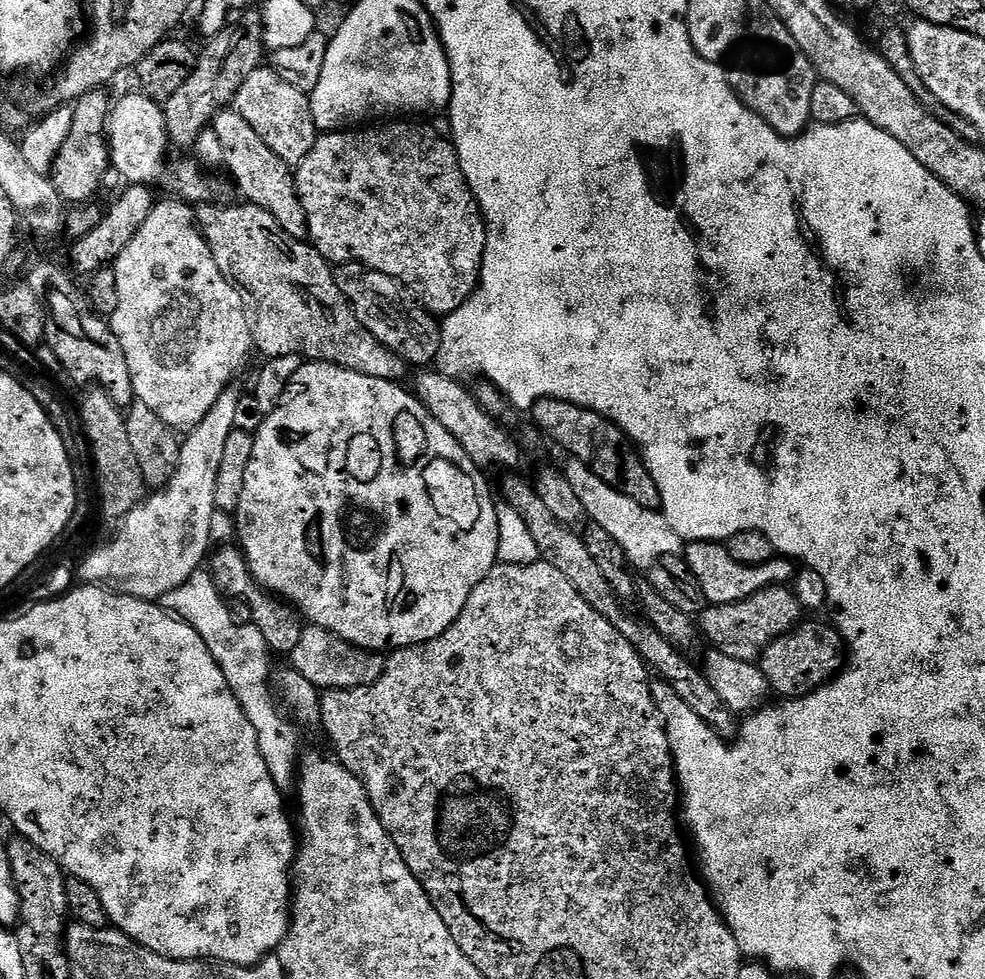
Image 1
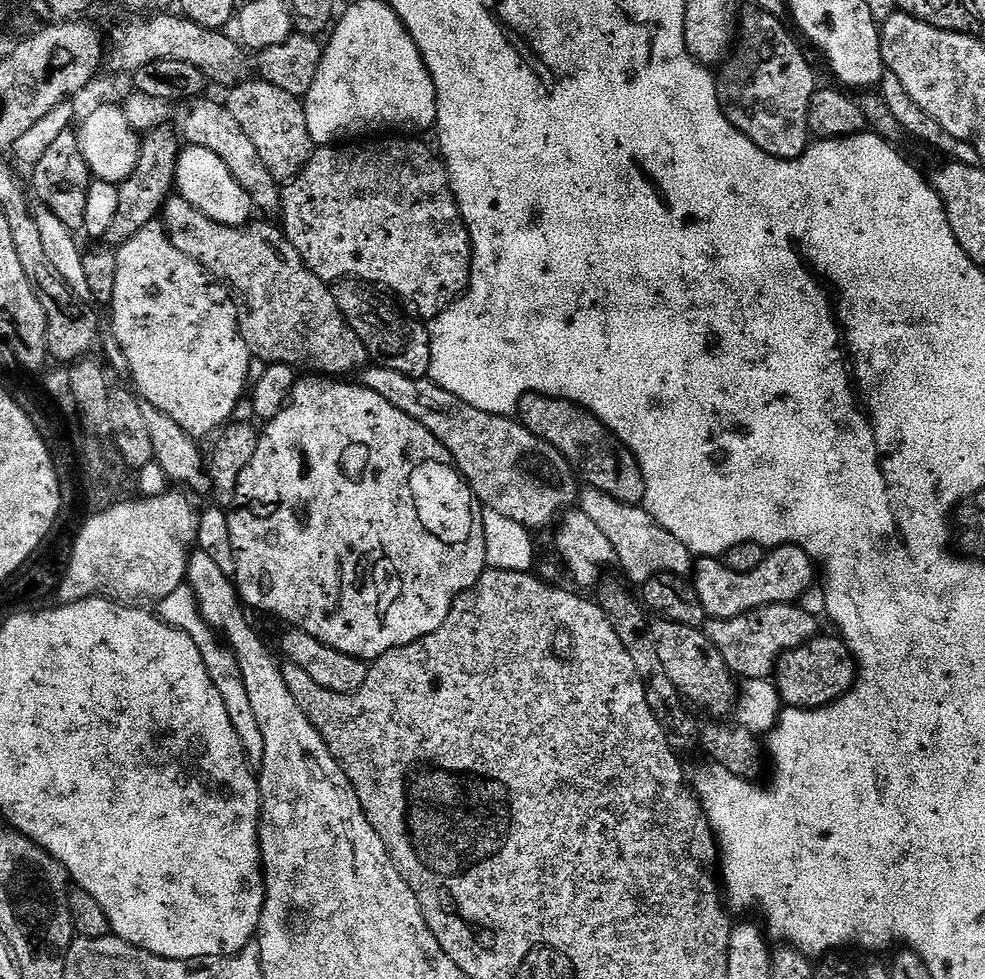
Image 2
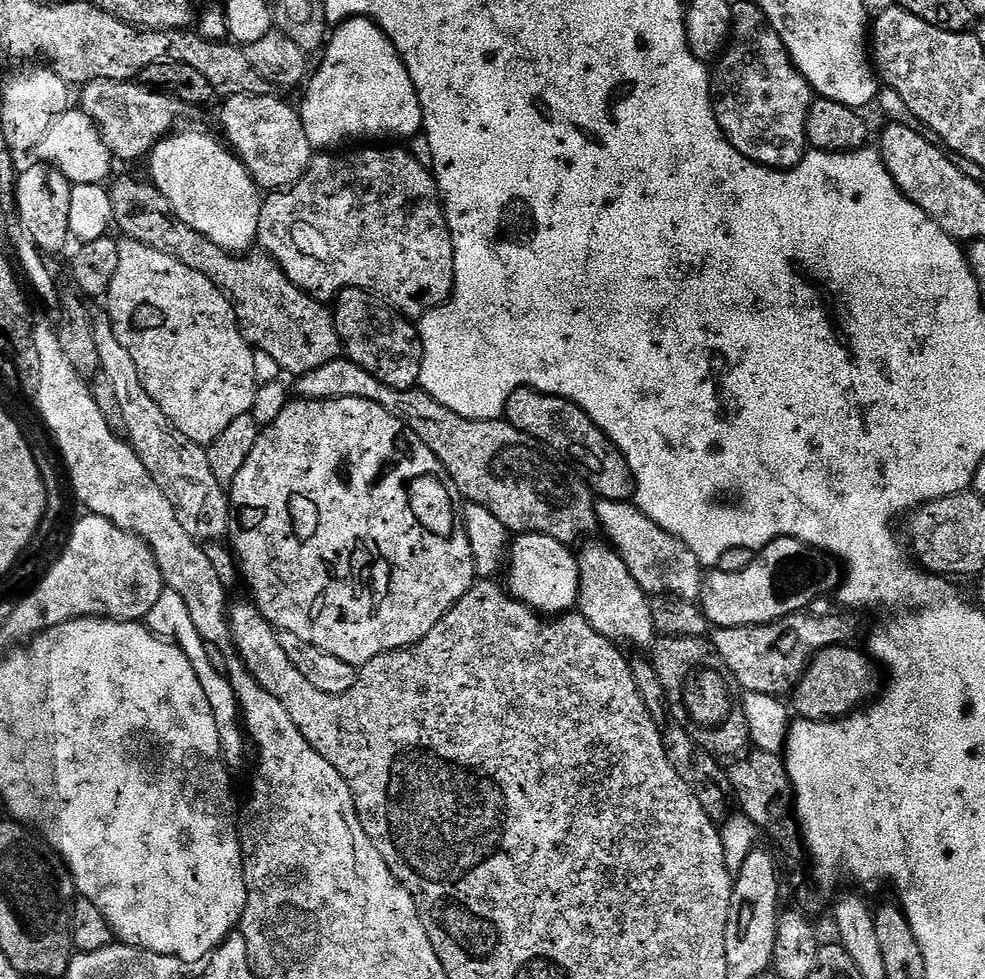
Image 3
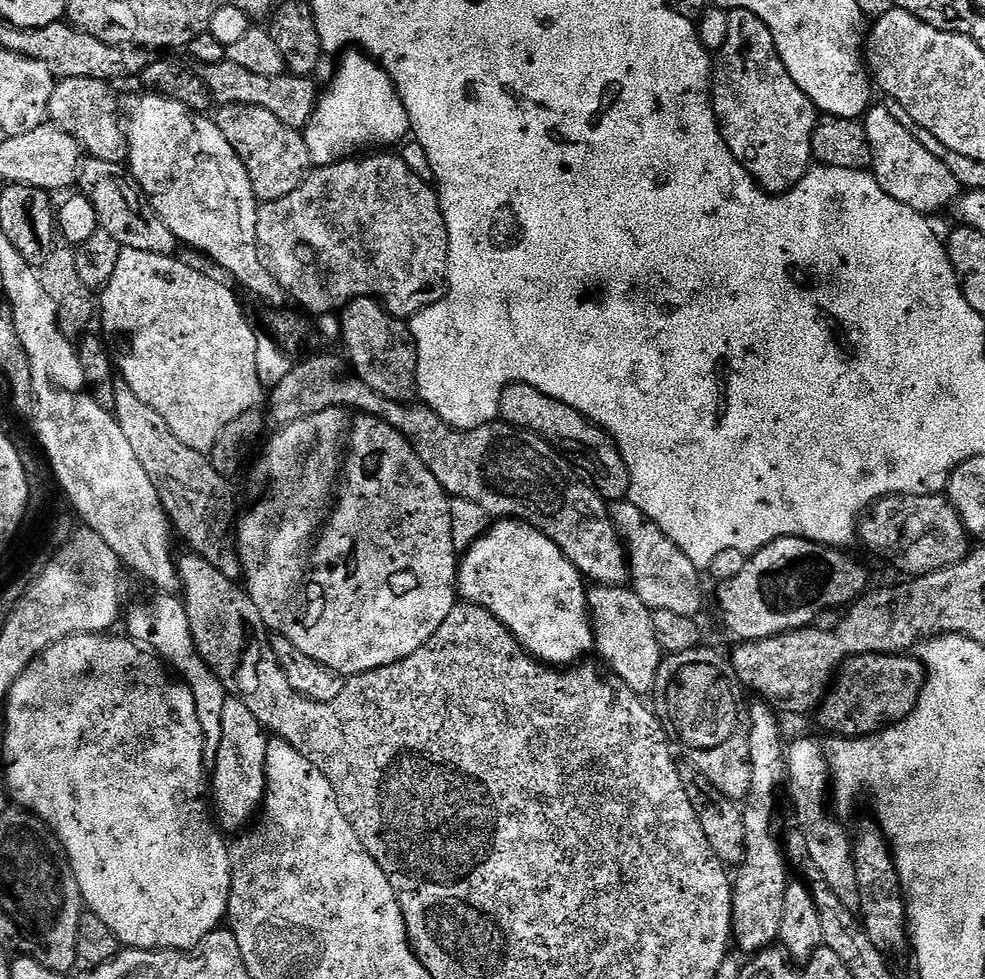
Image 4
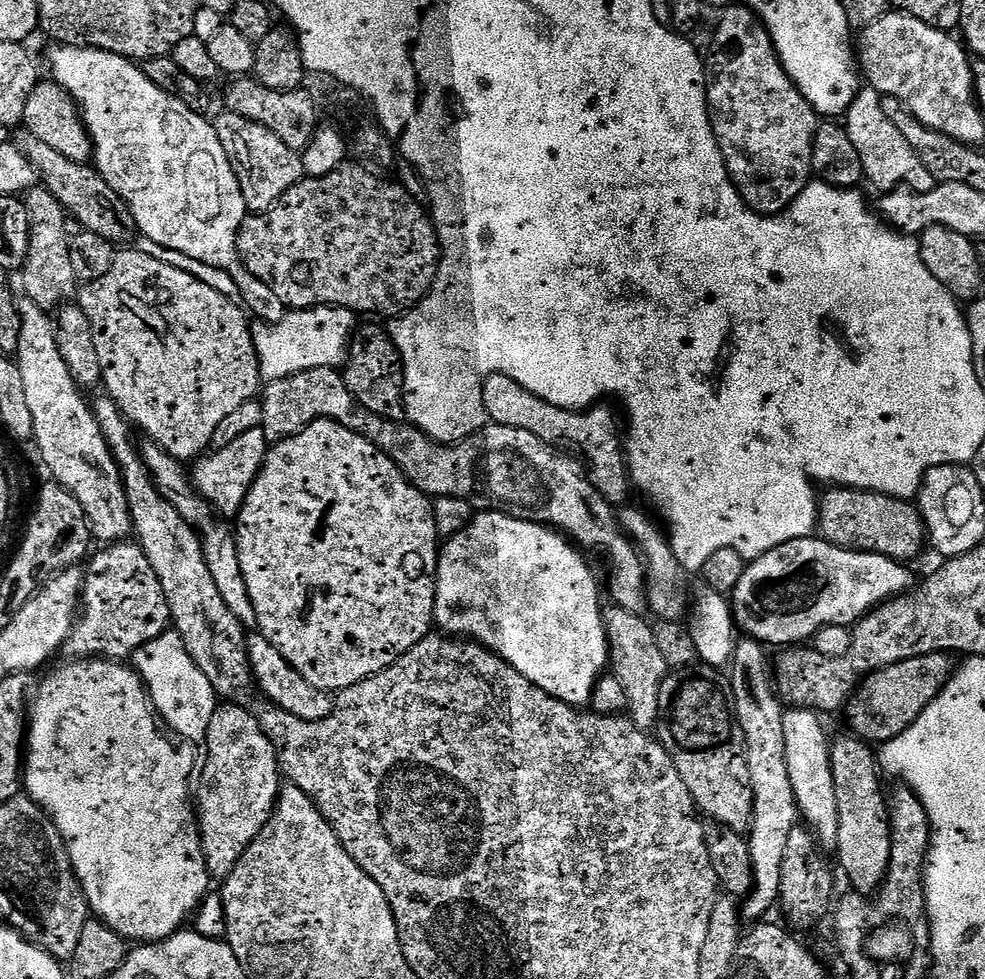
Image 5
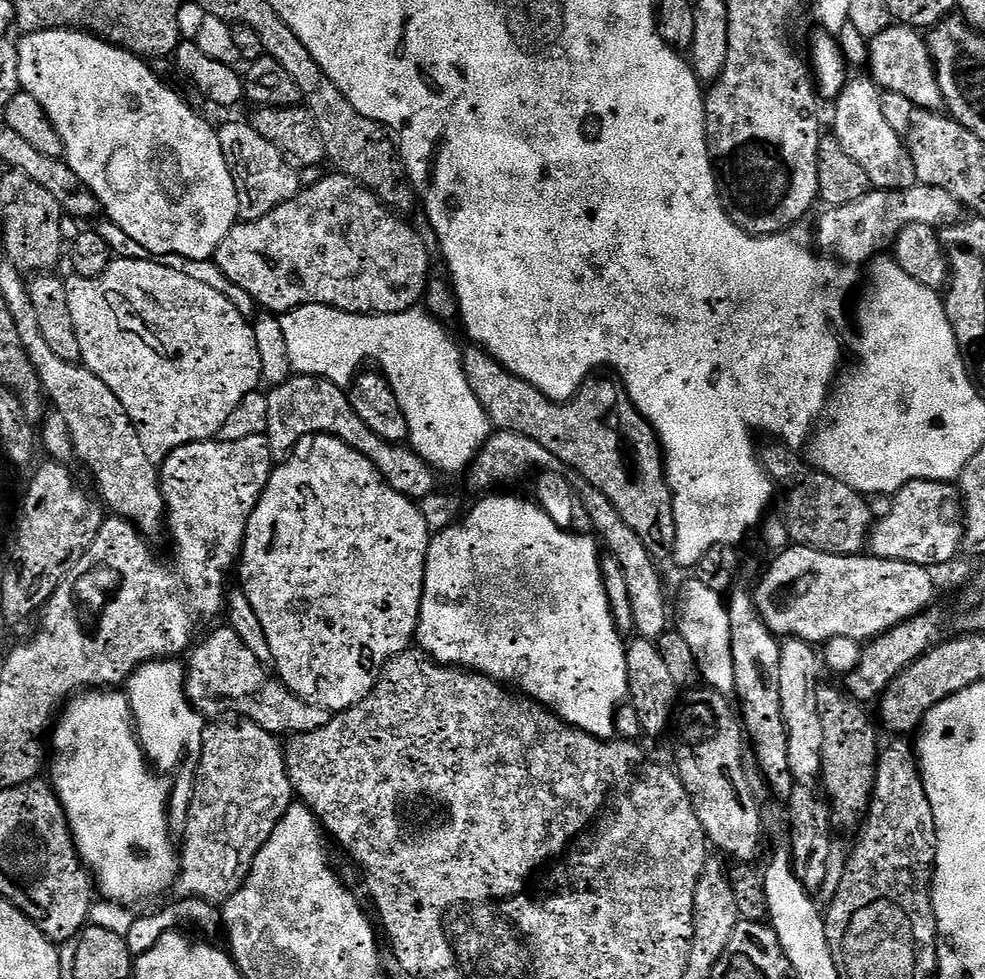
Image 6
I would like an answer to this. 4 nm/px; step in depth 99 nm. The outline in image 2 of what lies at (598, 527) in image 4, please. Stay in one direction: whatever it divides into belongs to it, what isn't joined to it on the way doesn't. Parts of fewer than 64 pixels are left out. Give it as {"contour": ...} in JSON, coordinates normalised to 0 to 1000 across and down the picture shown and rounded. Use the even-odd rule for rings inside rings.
{"contour":[[[375,374],[364,381],[363,388],[370,395],[380,398],[382,402],[388,402],[392,411],[404,415],[404,419],[416,423],[416,427],[428,431],[428,435],[432,435],[432,439],[437,439],[437,443],[441,443],[441,447],[449,451],[451,459],[459,465],[459,473],[479,497],[479,503],[488,516],[514,525],[514,529],[522,529],[522,533],[537,541],[545,541],[544,539],[552,539],[555,535],[563,536],[586,514],[587,486],[581,475],[570,462],[558,456],[558,451],[534,439],[527,428],[499,425],[495,421],[481,419],[481,415],[469,411],[469,407],[461,407],[457,398],[449,398],[449,394],[445,394],[440,388],[409,384],[404,378]]]}

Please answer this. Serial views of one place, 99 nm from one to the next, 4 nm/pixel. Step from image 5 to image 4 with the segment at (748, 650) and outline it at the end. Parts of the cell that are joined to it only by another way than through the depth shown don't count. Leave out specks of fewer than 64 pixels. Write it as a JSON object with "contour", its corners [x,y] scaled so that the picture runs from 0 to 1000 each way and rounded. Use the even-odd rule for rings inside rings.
{"contour":[[[768,717],[764,723],[758,724],[757,730],[759,732],[759,749],[761,750],[761,779],[763,779],[763,790],[761,791],[761,807],[757,816],[754,818],[753,824],[755,826],[755,839],[757,840],[757,864],[755,865],[755,878],[749,884],[745,891],[745,898],[743,901],[743,960],[752,968],[753,971],[759,972],[758,974],[766,974],[774,972],[778,968],[783,968],[792,959],[792,947],[794,946],[794,917],[798,913],[798,905],[802,901],[802,895],[800,895],[800,887],[802,891],[802,883],[796,872],[793,859],[788,859],[788,850],[784,847],[784,841],[787,840],[788,834],[784,830],[784,816],[788,813],[788,808],[793,808],[794,802],[798,797],[798,755],[792,749],[792,735],[793,732],[782,722],[782,720],[775,717]]]}

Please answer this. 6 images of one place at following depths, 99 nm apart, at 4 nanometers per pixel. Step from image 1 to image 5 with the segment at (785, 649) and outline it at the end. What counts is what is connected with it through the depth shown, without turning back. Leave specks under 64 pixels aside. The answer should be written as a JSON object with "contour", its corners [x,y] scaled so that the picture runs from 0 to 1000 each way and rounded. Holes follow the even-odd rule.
{"contour":[[[945,666],[920,676],[912,676],[908,680],[899,680],[890,686],[882,686],[860,717],[860,747],[886,762],[912,754],[912,750],[916,750],[916,746],[930,736],[932,729],[936,729],[936,725],[940,725],[940,721],[952,713],[962,698],[969,685],[969,678],[962,674],[965,673],[961,666]]]}

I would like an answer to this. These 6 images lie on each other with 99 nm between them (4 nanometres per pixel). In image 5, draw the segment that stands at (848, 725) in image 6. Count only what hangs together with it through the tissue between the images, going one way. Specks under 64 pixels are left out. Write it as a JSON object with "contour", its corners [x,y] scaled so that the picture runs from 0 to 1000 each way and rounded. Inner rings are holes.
{"contour":[[[856,750],[844,757],[843,782],[847,791],[847,811],[851,814],[851,860],[847,867],[851,887],[861,894],[864,910],[884,916],[892,911],[902,886],[908,849],[902,837],[903,818],[893,802],[895,790],[886,761],[872,752]]]}

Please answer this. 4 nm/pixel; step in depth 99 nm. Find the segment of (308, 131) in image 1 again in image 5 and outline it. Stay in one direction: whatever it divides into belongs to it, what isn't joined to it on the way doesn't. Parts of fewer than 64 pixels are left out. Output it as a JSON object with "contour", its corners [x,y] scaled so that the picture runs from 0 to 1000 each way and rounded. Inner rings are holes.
{"contour":[[[228,113],[217,125],[221,145],[229,153],[242,186],[246,190],[246,202],[250,202],[253,218],[271,217],[288,201],[303,185],[310,183],[309,171],[305,164],[306,156],[294,153],[278,133],[256,125],[254,121],[246,121],[242,116]]]}

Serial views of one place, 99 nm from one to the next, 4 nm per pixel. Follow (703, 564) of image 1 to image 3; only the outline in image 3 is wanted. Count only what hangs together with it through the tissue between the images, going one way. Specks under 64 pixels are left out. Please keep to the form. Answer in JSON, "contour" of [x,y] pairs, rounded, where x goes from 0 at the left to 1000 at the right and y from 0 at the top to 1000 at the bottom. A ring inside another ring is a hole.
{"contour":[[[795,547],[771,561],[761,578],[749,582],[749,586],[716,583],[711,593],[709,616],[724,642],[770,639],[820,623],[827,612],[841,609],[844,601],[846,604],[854,592],[850,577],[838,565],[812,552]]]}

